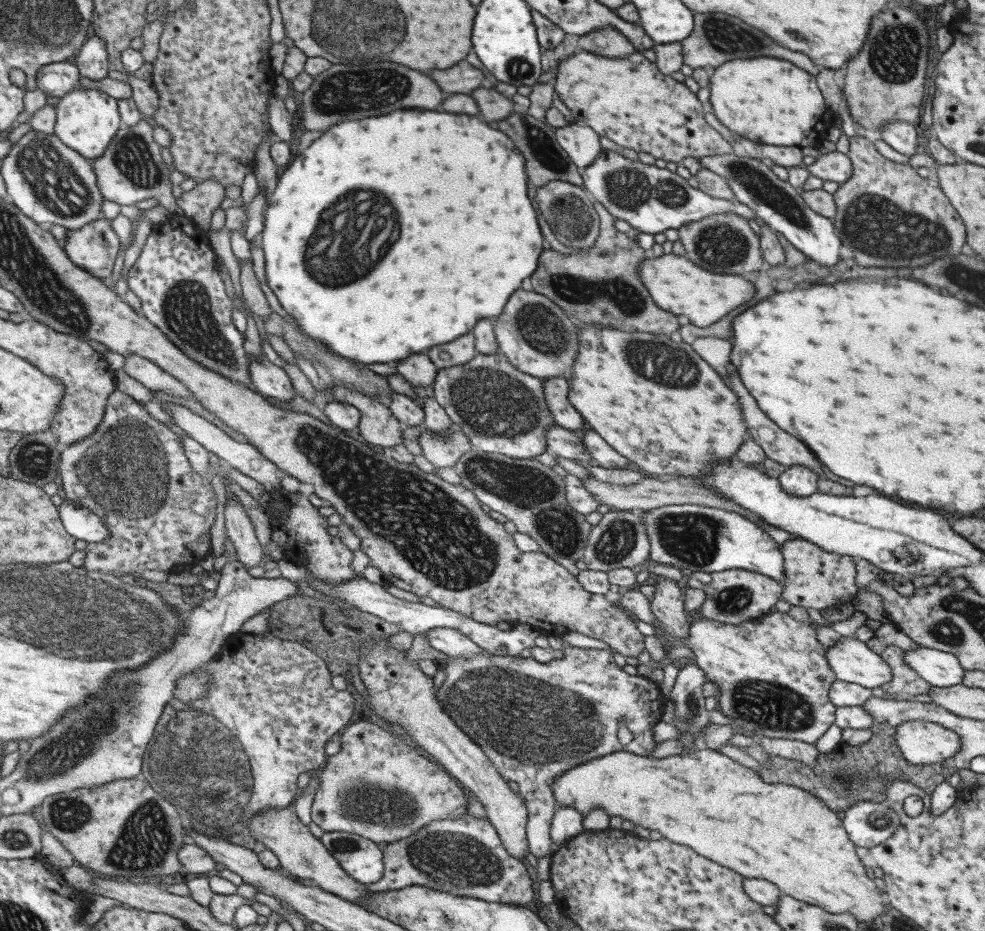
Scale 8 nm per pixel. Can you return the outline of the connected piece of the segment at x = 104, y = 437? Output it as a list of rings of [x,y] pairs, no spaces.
[[[115,391],[108,401],[106,416],[98,429],[74,445],[62,448],[60,462],[62,489],[66,499],[91,508],[108,526],[110,534],[102,543],[85,544],[85,562],[82,568],[102,570],[107,574],[122,573],[141,576],[145,570],[175,573],[203,560],[211,551],[211,530],[217,522],[219,500],[211,479],[197,474],[186,455],[182,438],[165,423],[151,418],[143,404]]]

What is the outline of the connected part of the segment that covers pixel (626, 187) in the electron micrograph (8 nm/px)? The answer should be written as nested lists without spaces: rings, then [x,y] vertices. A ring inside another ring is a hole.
[[[603,150],[589,165],[580,170],[583,187],[591,194],[595,202],[614,218],[629,224],[631,229],[639,233],[655,235],[667,229],[679,227],[701,220],[701,218],[721,213],[733,213],[737,217],[753,218],[758,225],[761,221],[743,204],[733,204],[728,199],[707,196],[702,190],[692,188],[687,181],[676,173],[655,165],[643,164],[640,161],[631,161],[614,151]]]

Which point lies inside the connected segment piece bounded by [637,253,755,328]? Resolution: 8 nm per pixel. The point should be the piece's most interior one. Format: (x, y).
(676, 285)

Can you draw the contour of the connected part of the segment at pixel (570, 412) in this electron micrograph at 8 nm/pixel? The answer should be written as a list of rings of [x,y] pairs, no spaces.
[[[564,378],[542,380],[543,398],[553,417],[554,424],[561,428],[580,433],[585,428],[582,416],[567,400],[568,381]]]

